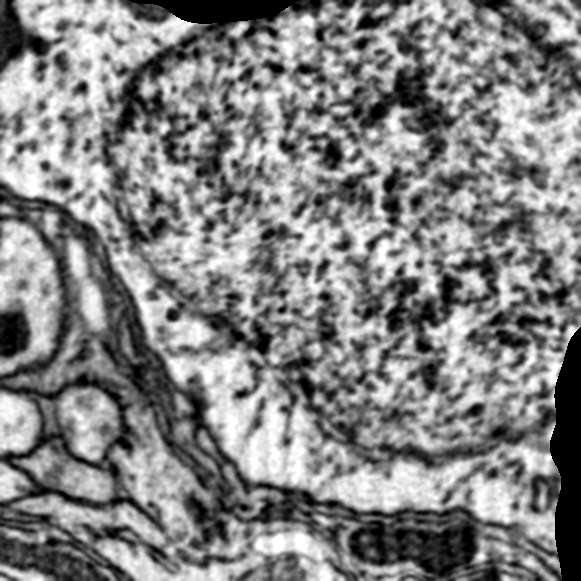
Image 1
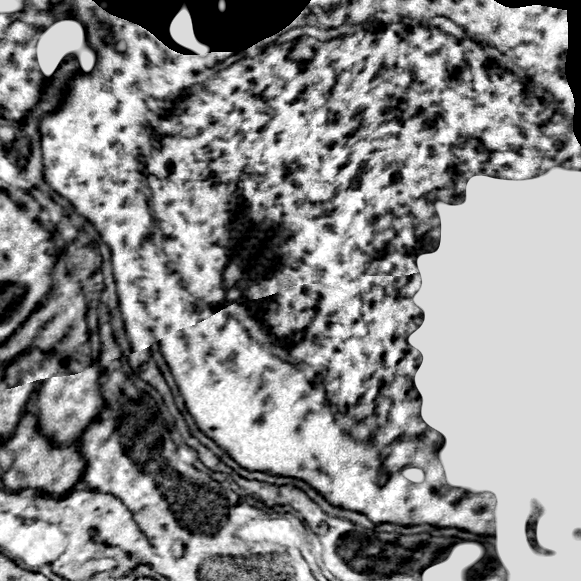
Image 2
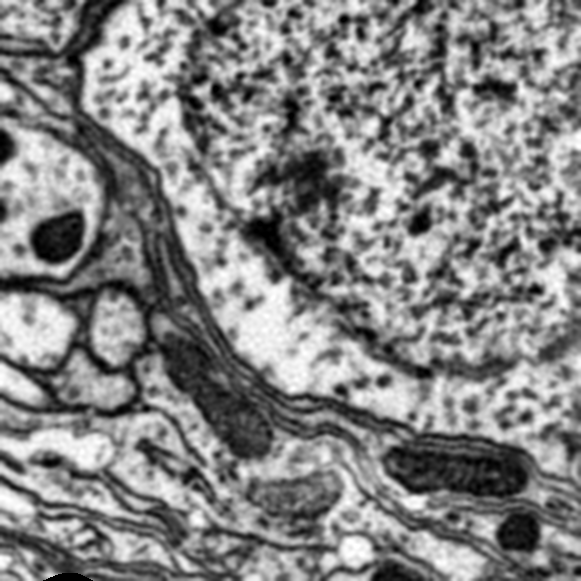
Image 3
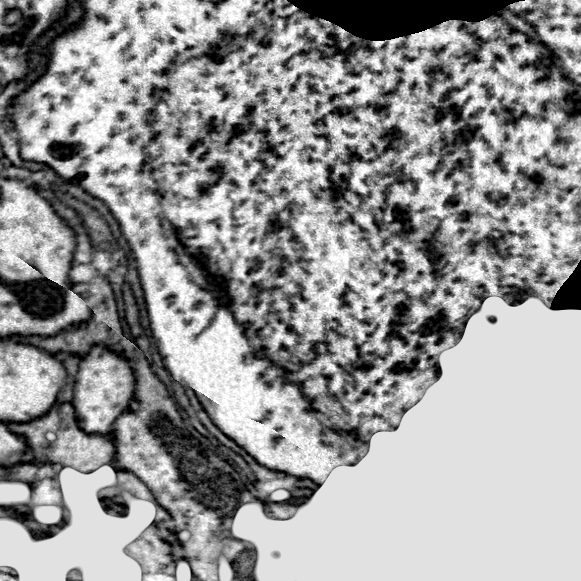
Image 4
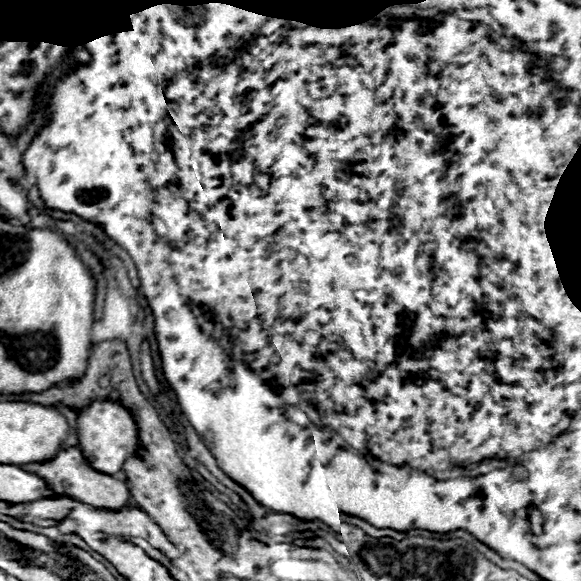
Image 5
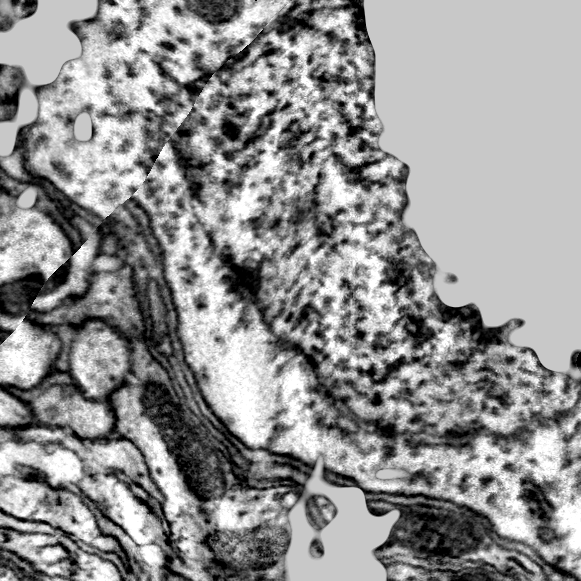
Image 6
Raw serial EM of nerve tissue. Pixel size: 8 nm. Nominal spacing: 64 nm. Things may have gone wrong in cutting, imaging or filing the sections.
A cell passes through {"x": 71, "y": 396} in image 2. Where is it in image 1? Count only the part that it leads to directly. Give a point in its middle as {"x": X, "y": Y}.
{"x": 90, "y": 420}

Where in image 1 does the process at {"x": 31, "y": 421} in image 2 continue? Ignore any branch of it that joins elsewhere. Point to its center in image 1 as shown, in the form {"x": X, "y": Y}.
{"x": 53, "y": 469}

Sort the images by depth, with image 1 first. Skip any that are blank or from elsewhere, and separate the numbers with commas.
1, 5, 4, 6, 3, 2

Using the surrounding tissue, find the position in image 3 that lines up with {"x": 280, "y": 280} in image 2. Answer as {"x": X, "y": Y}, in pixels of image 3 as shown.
{"x": 331, "y": 208}

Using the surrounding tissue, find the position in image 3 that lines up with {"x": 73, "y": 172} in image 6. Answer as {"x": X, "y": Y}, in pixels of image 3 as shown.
{"x": 111, "y": 107}

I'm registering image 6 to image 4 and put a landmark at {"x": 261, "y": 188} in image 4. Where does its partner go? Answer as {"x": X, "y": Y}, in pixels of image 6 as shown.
{"x": 286, "y": 178}

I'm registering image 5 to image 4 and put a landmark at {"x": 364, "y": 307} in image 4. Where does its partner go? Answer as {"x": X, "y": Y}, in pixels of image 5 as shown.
{"x": 368, "y": 318}

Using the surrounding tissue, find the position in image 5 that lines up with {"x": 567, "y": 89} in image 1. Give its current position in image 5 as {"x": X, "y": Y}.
{"x": 580, "y": 123}

